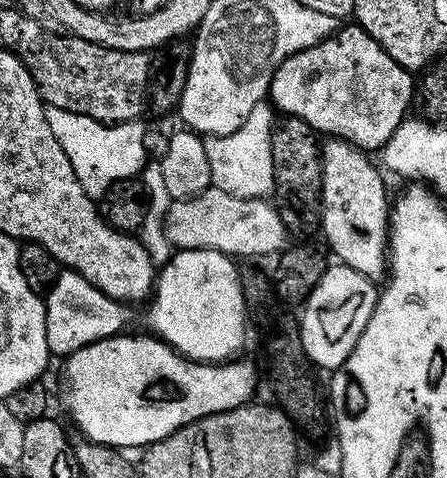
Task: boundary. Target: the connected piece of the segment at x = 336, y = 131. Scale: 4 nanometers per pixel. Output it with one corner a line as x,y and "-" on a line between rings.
346,24
326,40
279,61
278,69
270,80
268,97
279,114
304,119
304,123
308,123
319,135
329,135
349,145
357,145
363,151
378,151
388,143
388,139
392,139
396,127
406,120
406,108
416,97
416,81
410,78
413,77
411,70
396,63
396,59
392,59
392,55
388,55
388,51
384,51
384,47
380,47
380,43
372,39
372,35
368,35
361,25

